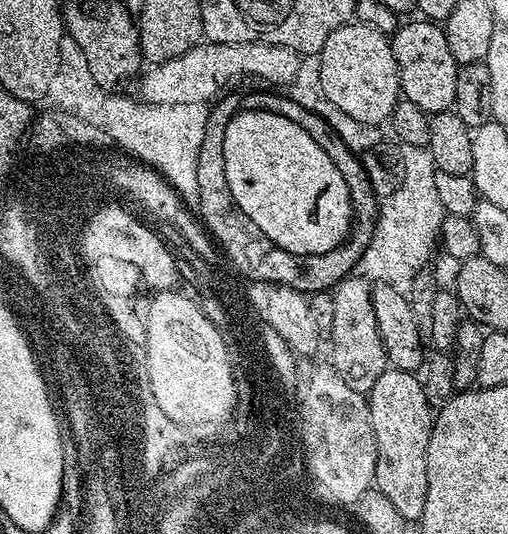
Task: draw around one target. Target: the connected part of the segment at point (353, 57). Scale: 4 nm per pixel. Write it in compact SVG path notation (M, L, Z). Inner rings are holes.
M351 22L341 24L336 30L332 30L332 34L328 34L328 42L324 42L316 60L318 80L322 83L321 95L336 102L336 106L340 106L340 110L344 110L344 114L357 118L359 122L381 125L383 122L389 121L394 107L398 105L400 99L398 67L390 42L391 37L384 35L380 30L372 30L372 26L367 24Z

